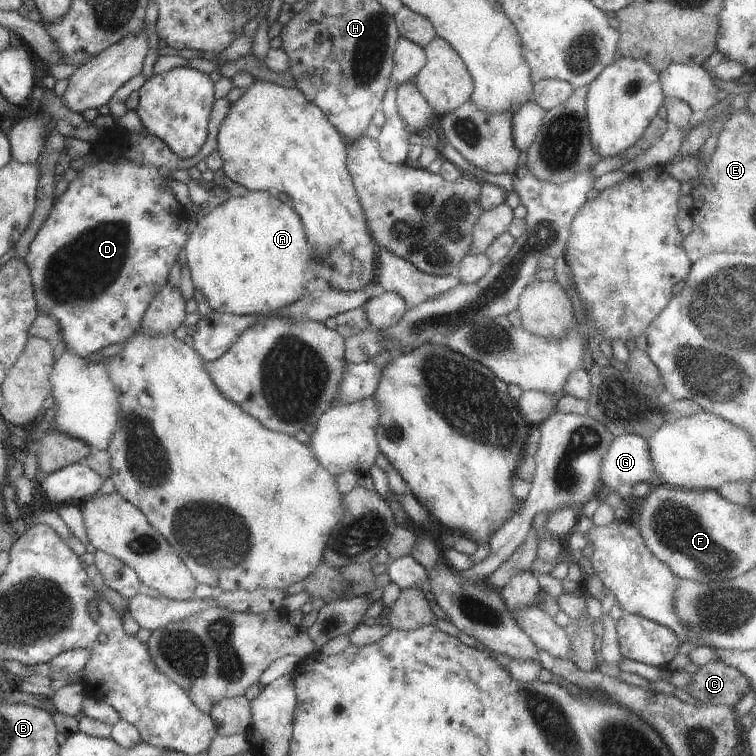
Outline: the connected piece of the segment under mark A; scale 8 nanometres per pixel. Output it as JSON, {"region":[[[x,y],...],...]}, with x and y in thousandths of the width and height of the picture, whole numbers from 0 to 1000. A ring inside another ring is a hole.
{"region":[[[329,253],[324,259],[304,261],[298,265],[292,271],[284,272],[274,283],[270,283],[263,290],[258,300],[251,304],[247,317],[243,320],[245,341],[247,344],[246,352],[250,357],[250,365],[257,382],[263,384],[263,390],[269,390],[269,394],[274,398],[274,402],[282,411],[290,411],[294,414],[306,414],[307,417],[351,417],[358,415],[360,411],[374,407],[386,399],[390,399],[394,394],[402,390],[402,351],[405,349],[403,339],[409,336],[410,328],[405,319],[405,312],[399,300],[399,296],[393,288],[393,283],[386,275],[382,275],[382,270],[366,265],[357,254],[351,253]]]}

